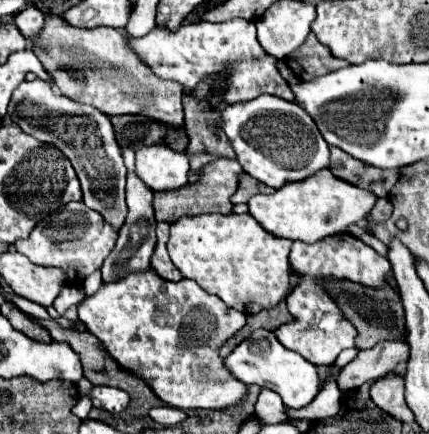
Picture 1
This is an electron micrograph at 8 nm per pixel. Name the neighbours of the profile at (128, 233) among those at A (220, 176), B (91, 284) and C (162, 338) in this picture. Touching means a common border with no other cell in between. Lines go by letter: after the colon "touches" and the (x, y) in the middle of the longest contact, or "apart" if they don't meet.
A: touches (152, 208)
B: touches (101, 276)
C: touches (126, 276)

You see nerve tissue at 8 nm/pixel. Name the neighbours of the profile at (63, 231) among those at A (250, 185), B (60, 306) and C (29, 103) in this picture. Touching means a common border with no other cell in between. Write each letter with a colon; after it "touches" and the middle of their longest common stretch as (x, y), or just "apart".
A: apart
B: touches (73, 286)
C: touches (100, 214)

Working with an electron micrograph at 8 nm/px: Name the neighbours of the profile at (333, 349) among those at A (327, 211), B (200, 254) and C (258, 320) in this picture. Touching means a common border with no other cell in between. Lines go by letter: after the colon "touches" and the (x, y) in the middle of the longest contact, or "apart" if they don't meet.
A: touches (320, 239)
B: touches (288, 257)
C: touches (288, 312)

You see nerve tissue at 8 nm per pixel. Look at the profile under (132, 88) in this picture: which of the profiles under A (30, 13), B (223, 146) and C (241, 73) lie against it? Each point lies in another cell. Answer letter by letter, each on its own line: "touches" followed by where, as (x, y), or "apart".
A: touches (39, 35)
B: touches (183, 109)
C: touches (151, 68)

